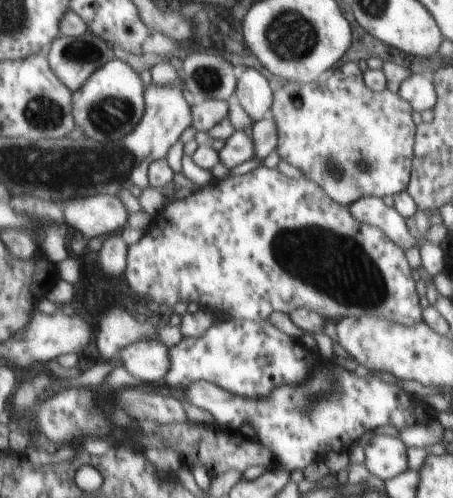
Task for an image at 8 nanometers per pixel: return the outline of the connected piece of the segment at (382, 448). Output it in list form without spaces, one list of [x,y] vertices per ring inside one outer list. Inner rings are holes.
[[[374,435],[363,446],[363,466],[369,476],[384,482],[407,468],[405,446],[395,436]]]

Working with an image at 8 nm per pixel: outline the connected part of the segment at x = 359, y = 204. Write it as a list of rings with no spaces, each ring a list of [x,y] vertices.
[[[363,196],[347,206],[351,218],[359,224],[368,224],[382,230],[397,246],[409,249],[419,240],[411,237],[405,227],[405,220],[393,206],[385,206],[380,196]]]

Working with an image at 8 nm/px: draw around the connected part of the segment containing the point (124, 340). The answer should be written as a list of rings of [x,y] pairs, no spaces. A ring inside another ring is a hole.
[[[119,308],[107,310],[97,322],[95,332],[95,346],[103,358],[113,358],[121,348],[141,340],[157,340],[169,349],[181,339],[179,327],[162,322],[155,324],[151,319],[138,322]]]

